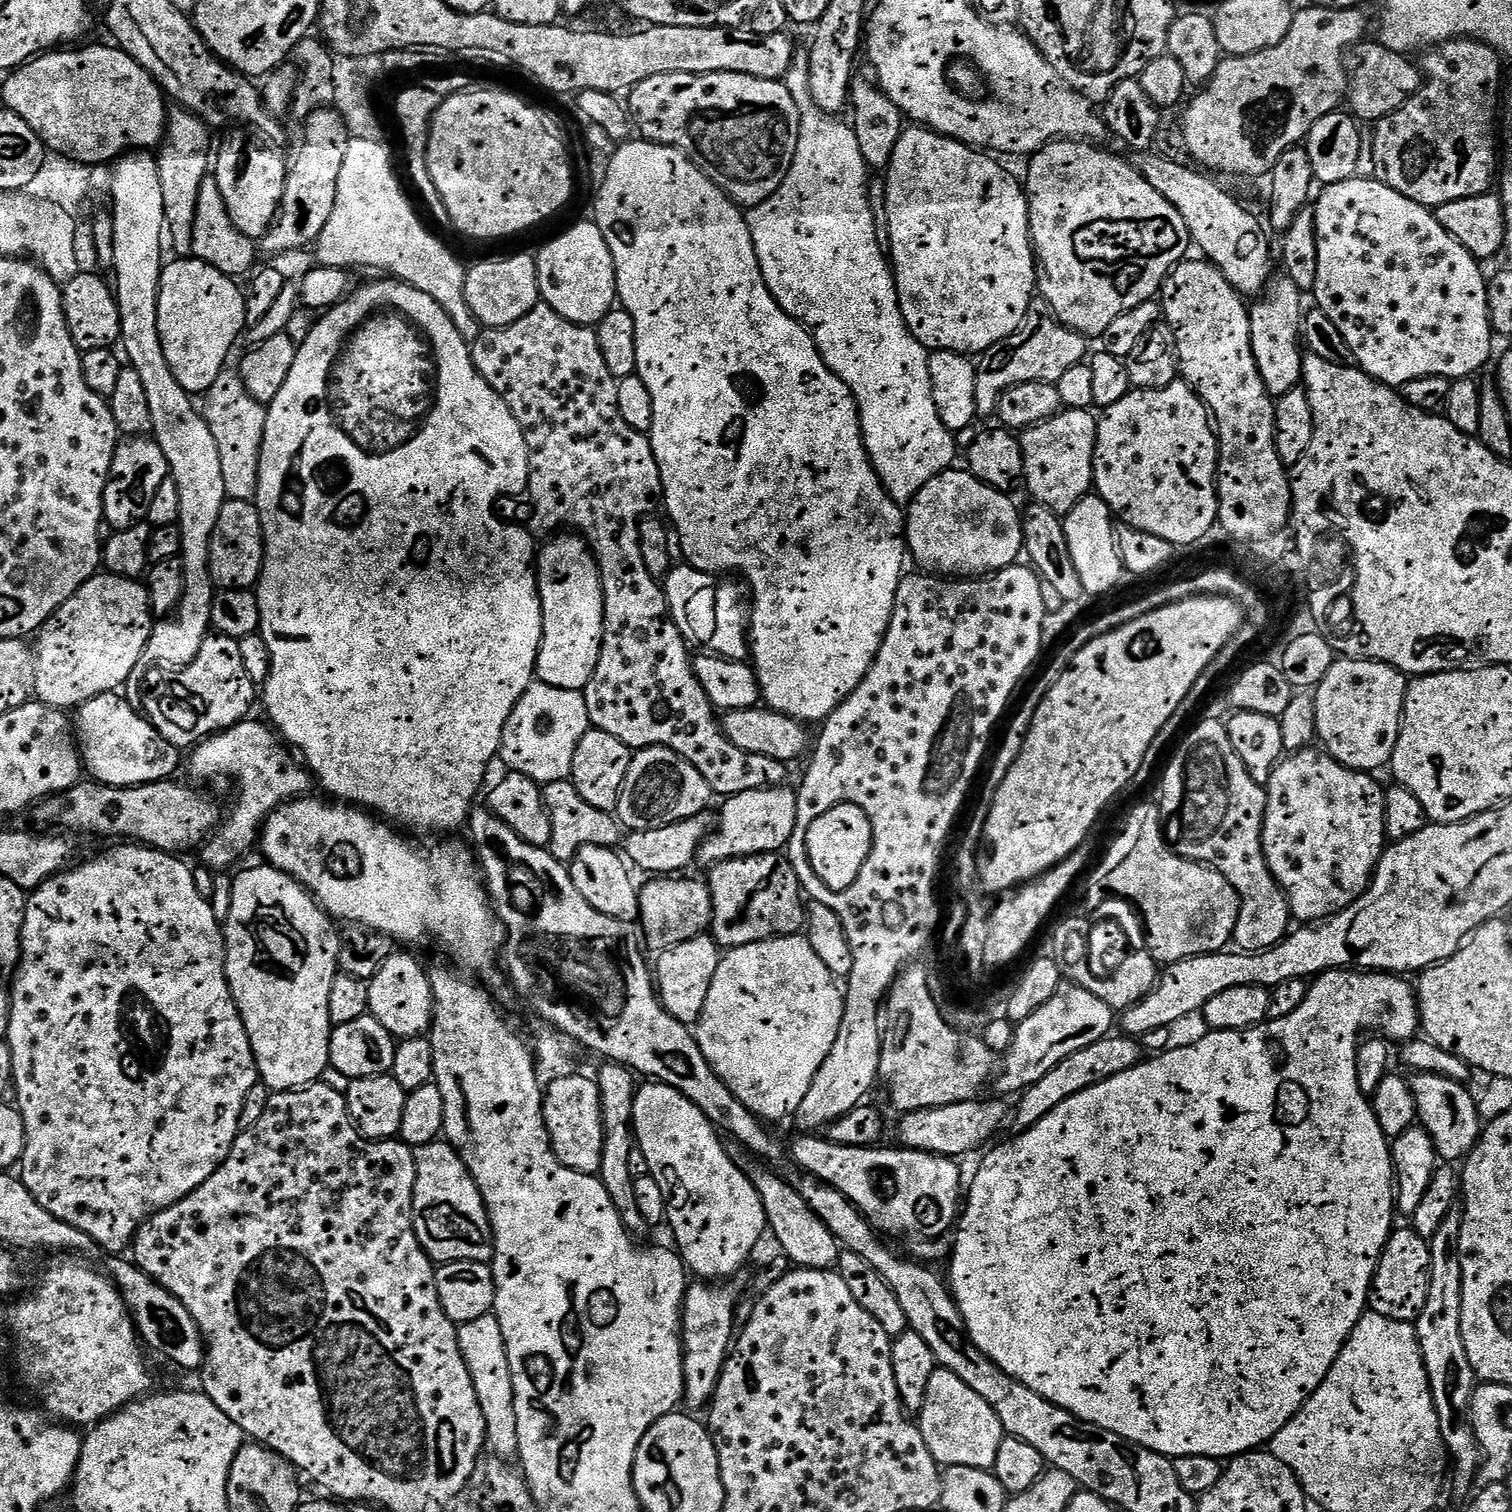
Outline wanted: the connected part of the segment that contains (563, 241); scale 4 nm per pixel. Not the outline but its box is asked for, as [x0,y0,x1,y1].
[535,224,617,326]

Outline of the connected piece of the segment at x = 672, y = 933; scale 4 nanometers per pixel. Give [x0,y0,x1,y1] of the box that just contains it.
[638,878,712,950]

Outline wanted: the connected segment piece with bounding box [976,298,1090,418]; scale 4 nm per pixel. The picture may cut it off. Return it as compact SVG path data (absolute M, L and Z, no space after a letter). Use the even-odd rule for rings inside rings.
M1033 298L1020 329L1013 336L1007 336L993 348L987 348L976 364L976 414L977 417L991 417L998 402L1010 386L1022 382L1046 382L1055 384L1070 366L1085 363L1089 355L1089 341L1081 332L1068 328L1056 319L1043 298ZM1085 355L1085 356L1084 356Z

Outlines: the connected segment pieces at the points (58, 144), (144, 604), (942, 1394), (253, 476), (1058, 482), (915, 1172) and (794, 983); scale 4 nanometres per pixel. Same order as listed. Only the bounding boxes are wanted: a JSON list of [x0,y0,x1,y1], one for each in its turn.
[[3,46,170,166],[35,574,153,710],[918,1367,1006,1469],[202,370,268,501],[1019,408,1098,514],[790,1134,962,1238],[694,935,844,1122]]

